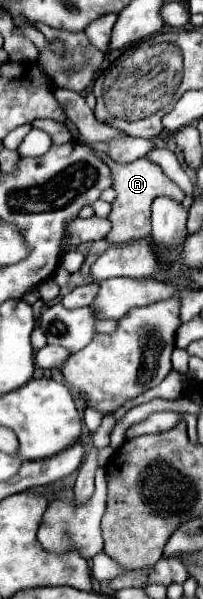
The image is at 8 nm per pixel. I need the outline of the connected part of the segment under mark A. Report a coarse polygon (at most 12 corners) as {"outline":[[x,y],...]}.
{"outline":[[141,157],[111,169],[115,245],[151,235],[151,203],[185,199],[157,163]]}

